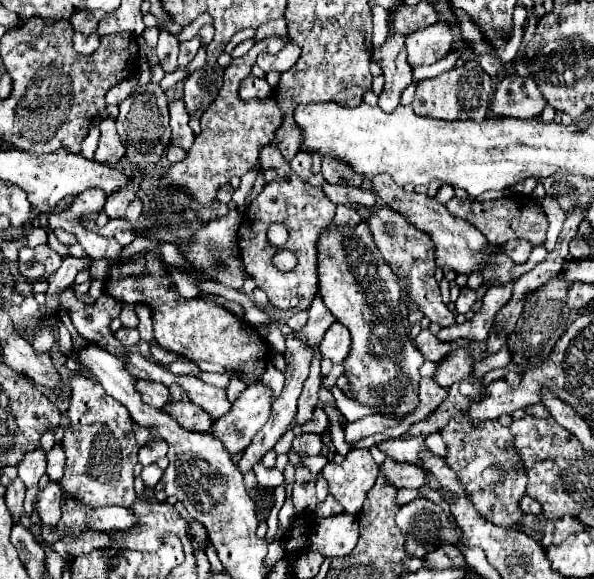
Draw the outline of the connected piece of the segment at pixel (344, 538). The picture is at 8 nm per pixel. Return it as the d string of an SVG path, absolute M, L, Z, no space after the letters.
M343 512L317 522L311 534L311 550L323 554L325 558L347 556L359 538L357 518Z

